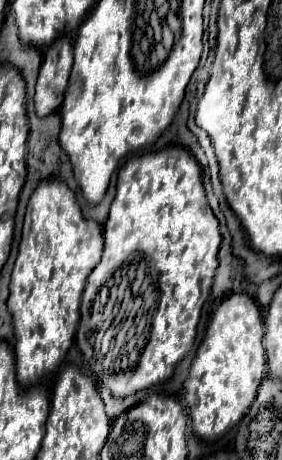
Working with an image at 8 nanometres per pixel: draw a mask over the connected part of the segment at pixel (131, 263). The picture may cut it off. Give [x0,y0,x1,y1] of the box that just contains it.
[75,147,221,399]

